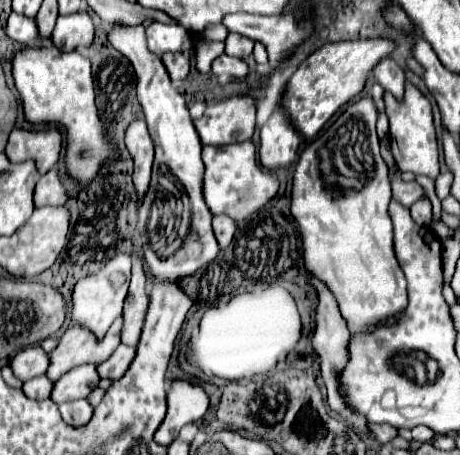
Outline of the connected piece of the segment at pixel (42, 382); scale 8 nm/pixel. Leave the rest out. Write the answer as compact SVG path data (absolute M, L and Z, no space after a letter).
M44 375L44 377L34 377L34 379L26 381L22 389L30 399L48 399L48 395L52 393L52 387L54 387L54 383Z

